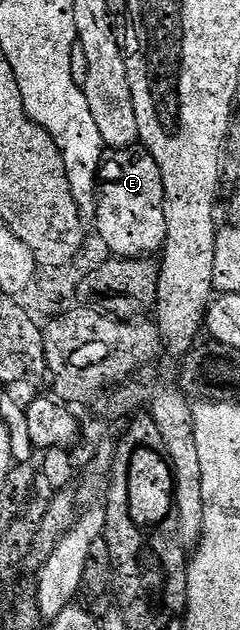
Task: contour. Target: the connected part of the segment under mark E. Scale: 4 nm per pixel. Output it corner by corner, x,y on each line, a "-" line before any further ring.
144,146
106,151
96,192
95,232
107,242
114,257
149,258
164,249
167,218
163,178
155,158

